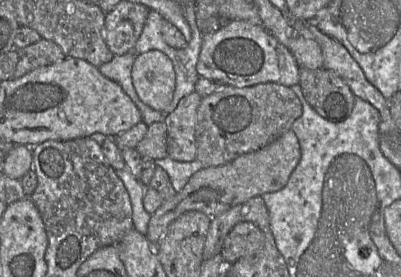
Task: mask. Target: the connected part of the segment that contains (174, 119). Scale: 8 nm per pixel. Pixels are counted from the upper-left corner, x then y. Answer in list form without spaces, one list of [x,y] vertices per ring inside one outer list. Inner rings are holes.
[[[196,91],[184,96],[163,120],[167,131],[167,153],[173,160],[191,162],[197,159],[195,125],[202,98]]]

